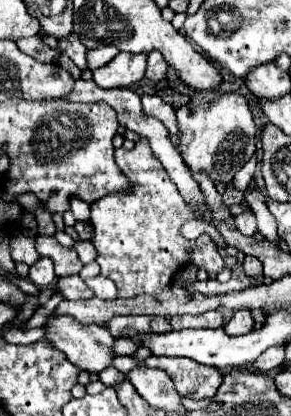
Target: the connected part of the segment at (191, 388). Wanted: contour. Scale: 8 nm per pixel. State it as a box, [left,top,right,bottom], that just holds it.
[138,357,222,399]

